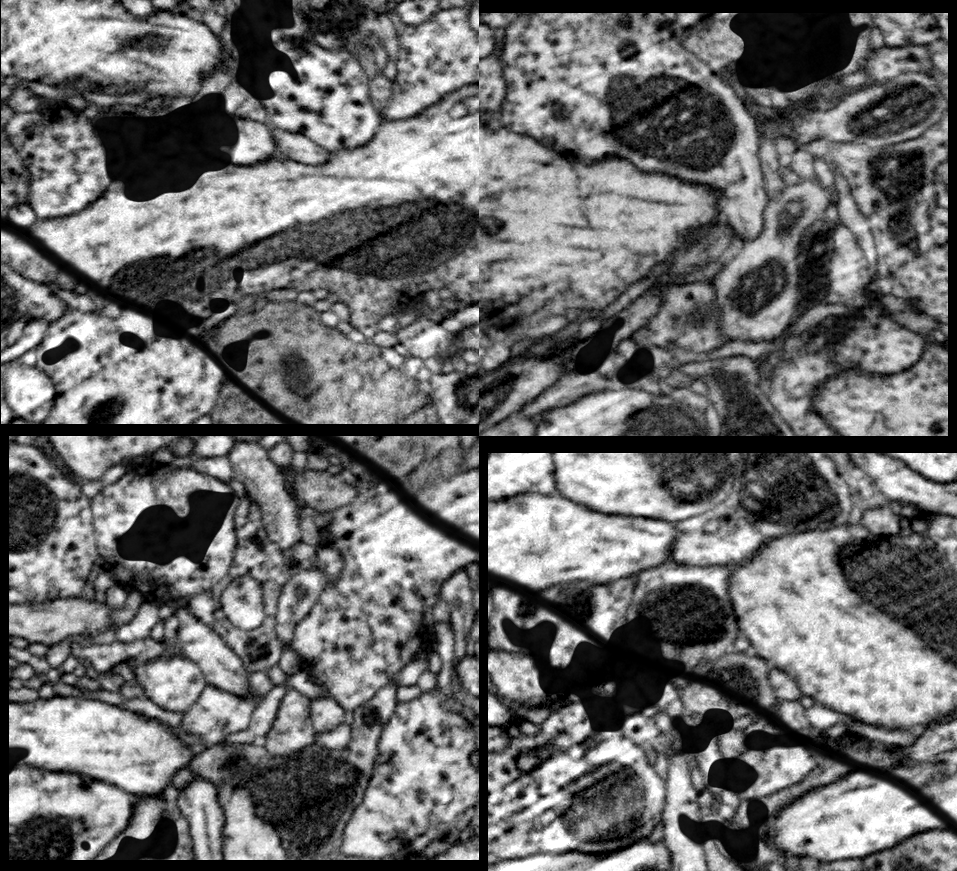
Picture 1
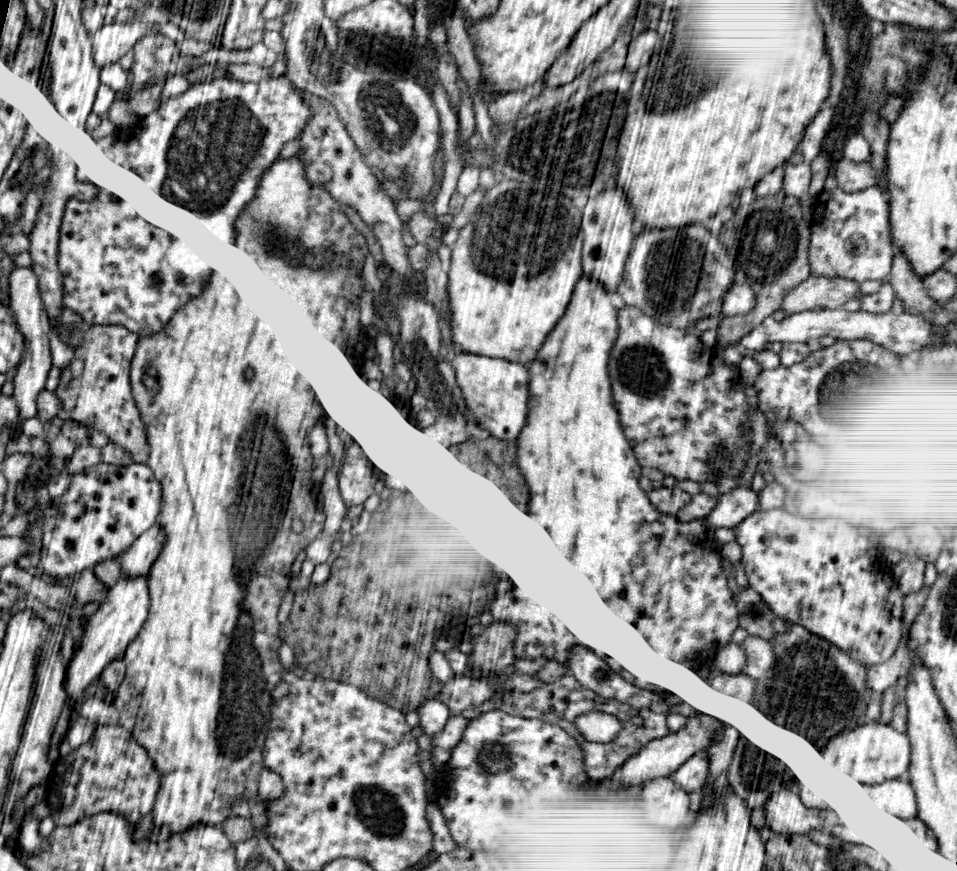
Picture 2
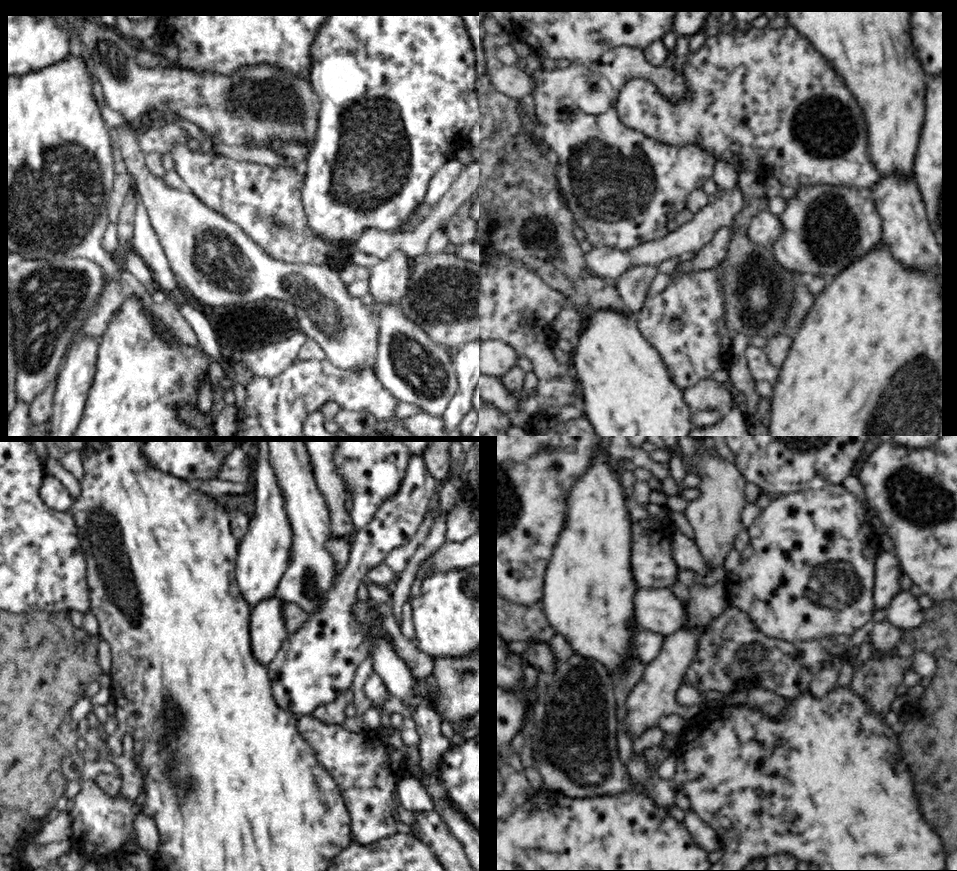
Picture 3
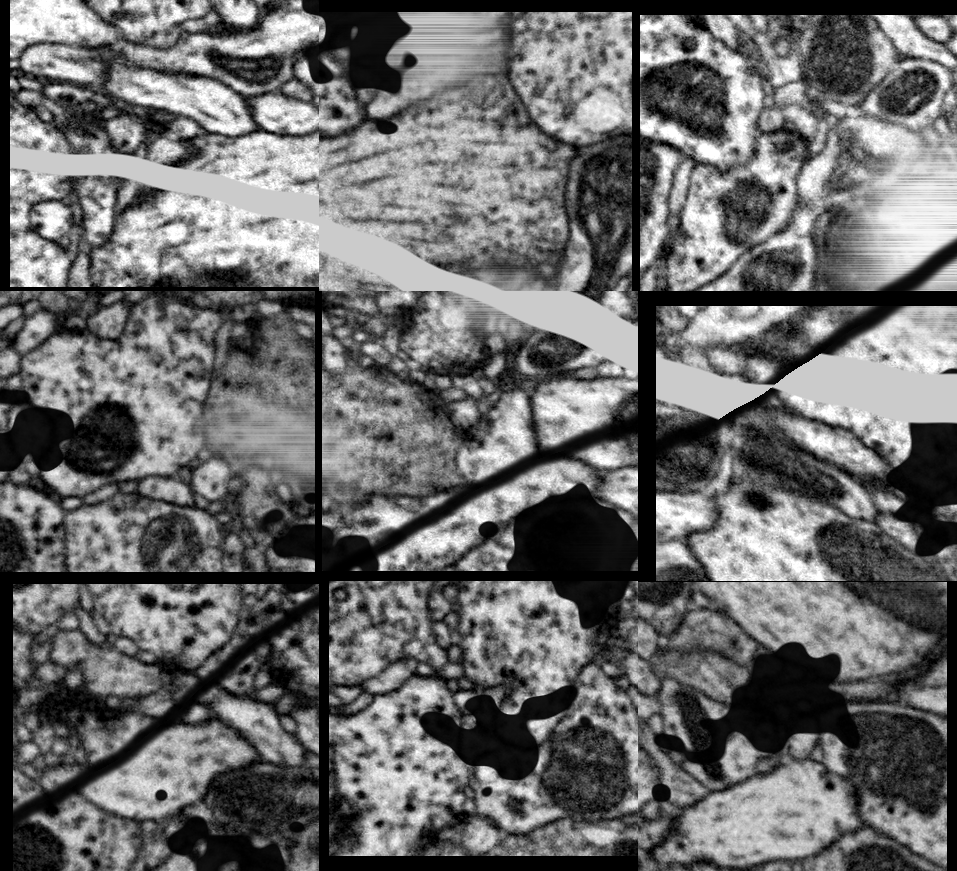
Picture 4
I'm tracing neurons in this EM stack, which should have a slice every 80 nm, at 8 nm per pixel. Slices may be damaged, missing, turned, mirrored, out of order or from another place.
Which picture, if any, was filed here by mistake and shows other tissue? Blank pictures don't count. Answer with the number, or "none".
none

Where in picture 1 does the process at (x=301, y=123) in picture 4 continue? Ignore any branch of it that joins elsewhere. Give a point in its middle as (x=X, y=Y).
(x=300, y=149)

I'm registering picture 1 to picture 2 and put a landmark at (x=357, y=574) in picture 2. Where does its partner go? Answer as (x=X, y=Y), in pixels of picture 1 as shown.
(x=333, y=355)

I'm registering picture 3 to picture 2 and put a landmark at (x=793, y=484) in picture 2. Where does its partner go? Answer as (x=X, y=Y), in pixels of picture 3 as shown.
(x=639, y=75)

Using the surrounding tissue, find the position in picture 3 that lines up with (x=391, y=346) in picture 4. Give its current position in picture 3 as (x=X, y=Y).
(x=89, y=771)

